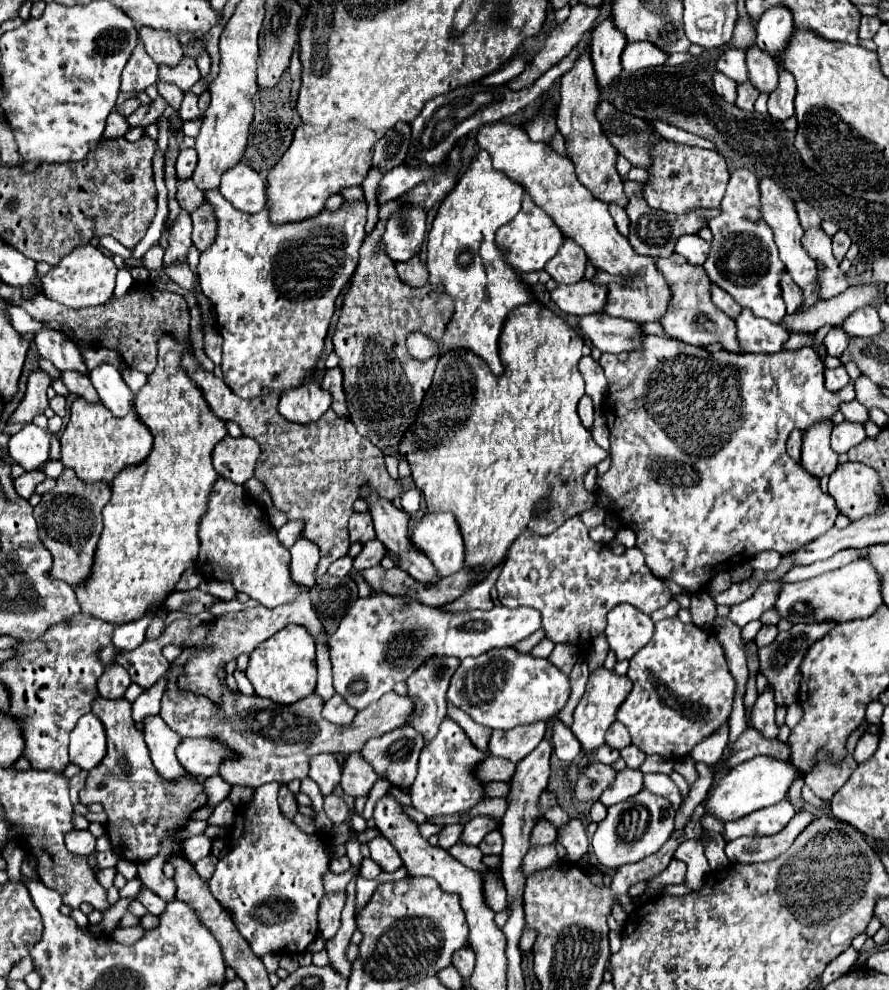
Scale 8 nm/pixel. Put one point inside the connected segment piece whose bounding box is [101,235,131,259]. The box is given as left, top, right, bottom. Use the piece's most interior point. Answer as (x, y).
(107, 241)

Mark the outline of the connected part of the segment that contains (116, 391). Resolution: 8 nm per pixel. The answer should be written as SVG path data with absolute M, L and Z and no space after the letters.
M103 363L103 365L95 367L89 373L89 377L91 377L91 381L99 393L99 399L103 401L103 405L107 409L111 409L111 413L115 417L123 417L131 409L133 393L125 385L121 373L115 367Z

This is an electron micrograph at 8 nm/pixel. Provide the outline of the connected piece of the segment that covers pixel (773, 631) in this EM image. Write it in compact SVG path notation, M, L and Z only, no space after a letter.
M763 625L755 637L755 643L757 647L763 647L763 645L771 645L777 637L777 627L775 625Z

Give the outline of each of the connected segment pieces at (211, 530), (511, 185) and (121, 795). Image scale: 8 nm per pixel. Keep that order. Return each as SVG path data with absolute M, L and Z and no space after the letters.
M223 477L217 479L209 497L209 509L199 523L199 539L201 553L197 569L201 569L205 577L227 581L265 607L289 603L297 597L297 587L289 575L289 551L279 543L265 509L249 499L241 485Z
M479 151L471 169L443 199L427 237L425 265L429 271L429 285L449 295L455 303L455 311L441 339L431 339L421 331L407 335L405 345L413 359L427 361L453 349L471 349L489 365L495 377L503 375L503 365L499 359L499 335L505 319L513 309L535 301L531 285L527 285L507 263L505 251L495 243L497 229L519 213L521 199L523 189L503 171L493 169L491 155L487 151Z
M99 695L93 701L93 713L105 725L105 731L107 731L107 755L99 763L99 767L89 771L87 785L79 791L79 799L85 805L89 805L89 803L101 803L103 805L103 809L105 809L105 813L109 817L107 835L111 839L113 853L117 853L117 857L121 857L121 859L129 859L133 863L143 863L143 861L151 859L155 853L159 853L159 843L161 843L163 835L167 835L169 829L177 829L177 827L185 825L189 813L193 809L203 807L207 797L205 797L203 785L199 781L195 781L195 783L163 783L159 779L159 773L155 771L155 767L151 763L147 743L143 739L143 731L133 721L131 703L127 699L103 699Z

